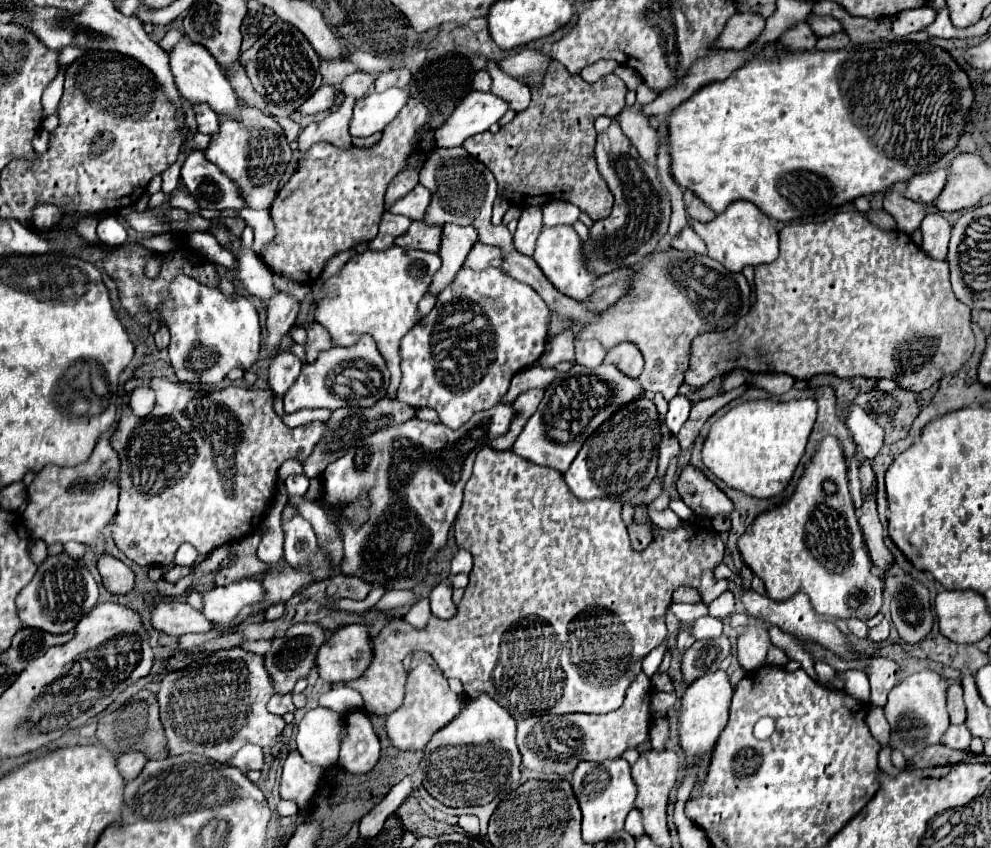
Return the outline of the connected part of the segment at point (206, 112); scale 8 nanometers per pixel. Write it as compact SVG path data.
M196 103L194 111L196 111L196 121L198 121L198 131L206 135L214 135L214 131L220 127L218 115L204 103Z

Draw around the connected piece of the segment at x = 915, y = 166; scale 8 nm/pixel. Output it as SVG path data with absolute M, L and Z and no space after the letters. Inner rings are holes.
M876 41L876 43L864 43L864 45L852 45L852 59L848 49L838 49L838 51L804 51L798 55L788 55L780 57L778 61L762 61L762 59L752 59L744 63L740 69L736 69L728 79L710 83L696 91L690 99L680 103L668 121L668 133L670 133L670 155L672 155L672 175L676 183L682 187L688 187L694 191L708 207L712 207L716 213L722 213L732 201L746 199L750 203L756 203L770 219L790 223L794 219L804 219L804 217L818 217L836 211L844 203L854 201L860 195L874 195L874 193L884 193L898 181L908 181L916 173L922 173L940 157L950 153L966 127L970 107L974 103L974 87L968 77L968 73L954 61L954 57L932 43L914 43L914 41ZM848 61L848 71L844 71L844 79L840 79L840 69ZM842 89L848 91L848 99L852 99L852 111L844 99Z

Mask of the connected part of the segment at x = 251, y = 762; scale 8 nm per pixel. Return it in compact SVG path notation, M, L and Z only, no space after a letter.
M246 745L230 759L230 765L238 767L244 773L248 773L252 769L262 769L264 767L264 753L256 745Z

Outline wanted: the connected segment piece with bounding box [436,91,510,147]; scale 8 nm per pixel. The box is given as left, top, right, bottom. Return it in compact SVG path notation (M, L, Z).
M472 91L456 107L452 117L436 131L438 147L460 147L470 135L488 131L508 111L508 101L492 91Z

